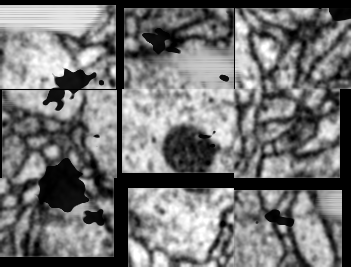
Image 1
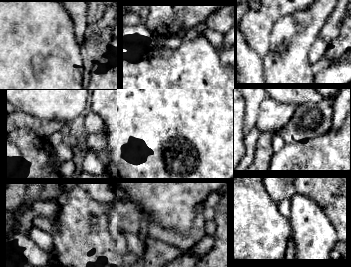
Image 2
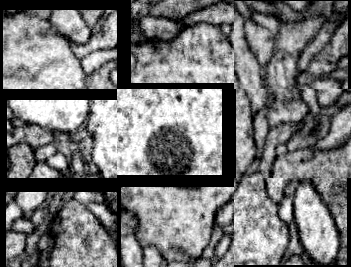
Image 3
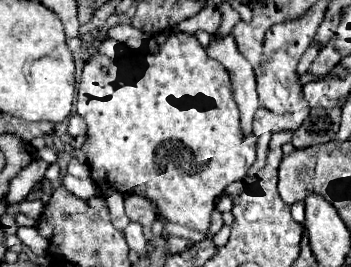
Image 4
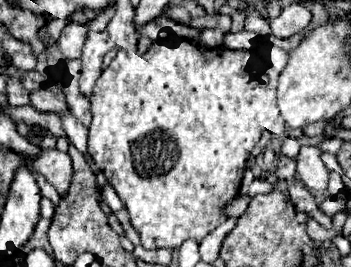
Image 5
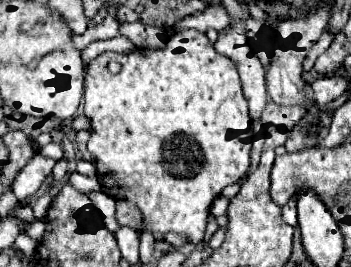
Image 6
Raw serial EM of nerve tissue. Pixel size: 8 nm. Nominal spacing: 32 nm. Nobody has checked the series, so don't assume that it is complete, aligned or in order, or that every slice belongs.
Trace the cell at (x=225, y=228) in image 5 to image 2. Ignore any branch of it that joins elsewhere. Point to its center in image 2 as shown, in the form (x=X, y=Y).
(x=119, y=243)

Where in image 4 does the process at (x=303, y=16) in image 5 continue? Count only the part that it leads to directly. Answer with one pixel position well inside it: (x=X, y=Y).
(x=54, y=0)

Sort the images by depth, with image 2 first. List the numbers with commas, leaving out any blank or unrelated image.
2, 4, 6, 3, 1, 5

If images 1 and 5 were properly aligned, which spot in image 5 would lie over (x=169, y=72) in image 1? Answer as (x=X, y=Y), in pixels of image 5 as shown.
(x=198, y=70)

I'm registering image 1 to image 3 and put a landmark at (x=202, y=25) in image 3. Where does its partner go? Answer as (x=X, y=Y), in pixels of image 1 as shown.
(x=196, y=39)

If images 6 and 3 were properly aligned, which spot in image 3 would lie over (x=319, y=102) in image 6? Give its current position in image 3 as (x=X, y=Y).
(x=320, y=101)

